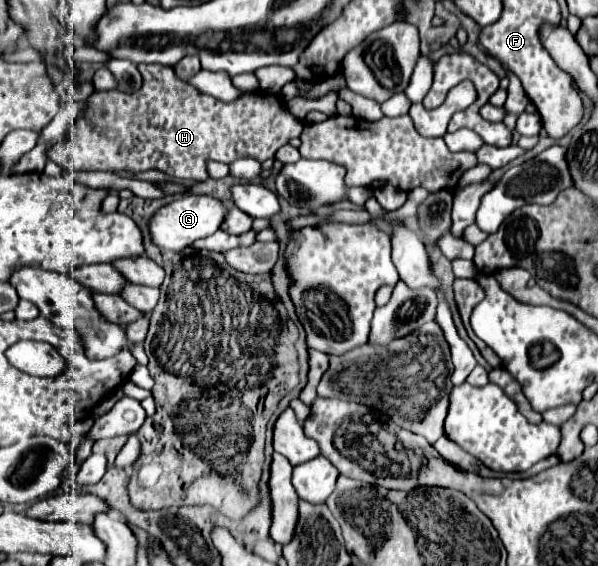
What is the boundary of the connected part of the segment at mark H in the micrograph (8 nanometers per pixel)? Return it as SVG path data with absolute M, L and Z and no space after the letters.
M138 64L144 84L136 94L120 92L94 92L90 108L76 120L76 132L70 140L58 142L48 150L48 158L54 160L64 170L102 170L102 172L130 172L138 174L144 170L162 170L170 176L182 180L204 182L208 180L208 160L230 164L238 156L254 156L258 160L268 160L278 148L288 144L292 138L300 138L304 124L290 114L286 102L276 94L264 92L244 92L234 102L220 102L214 96L200 94L188 82L176 78L172 66L162 64Z

